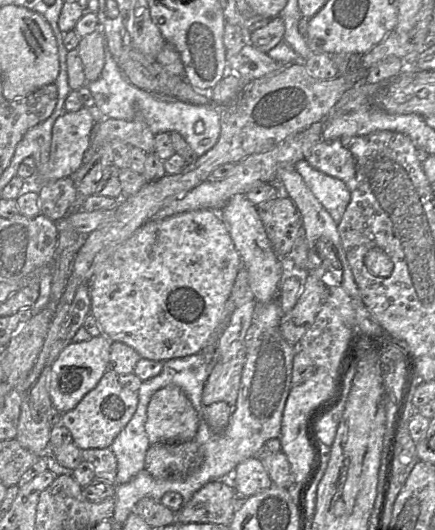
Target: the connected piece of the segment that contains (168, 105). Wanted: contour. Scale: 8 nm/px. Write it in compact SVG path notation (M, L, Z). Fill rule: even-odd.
M106 39L104 53L105 61L99 78L85 83L94 98L94 111L99 117L127 121L140 119L154 135L178 132L198 157L216 144L220 136L220 107L213 103L194 105L142 90L125 77L106 45Z

